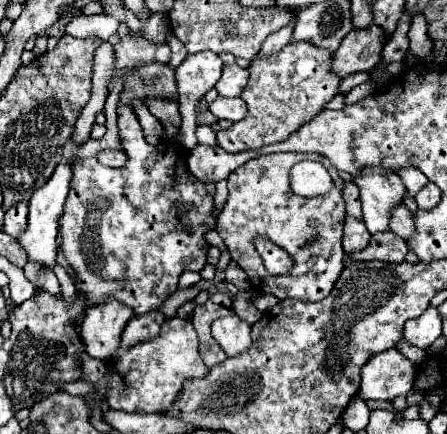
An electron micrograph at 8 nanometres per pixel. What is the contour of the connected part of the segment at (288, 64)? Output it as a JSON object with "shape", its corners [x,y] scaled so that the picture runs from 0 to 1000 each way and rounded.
{"shape":[[[647,99],[602,136],[570,131],[557,150],[557,168],[562,177],[539,214],[539,228],[553,242],[553,265],[535,283],[485,306],[485,334],[517,353],[638,325],[678,283],[718,260],[723,242],[754,219],[763,187],[740,168],[740,122],[687,99]]]}

